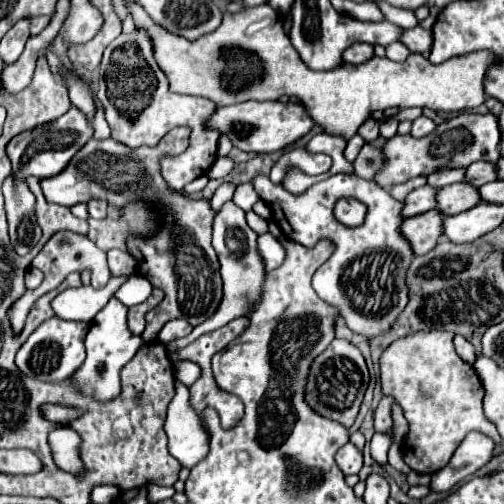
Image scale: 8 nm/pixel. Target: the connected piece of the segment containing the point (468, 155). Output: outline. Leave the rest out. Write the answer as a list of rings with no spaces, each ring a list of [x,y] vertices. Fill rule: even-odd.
[[[464,112],[448,120],[446,124],[440,124],[434,134],[426,138],[414,138],[410,134],[400,136],[396,134],[394,138],[388,140],[388,144],[382,148],[388,164],[382,168],[384,172],[378,176],[378,184],[382,188],[406,182],[414,176],[428,176],[434,170],[442,168],[466,168],[476,160],[486,158],[488,162],[498,162],[500,154],[500,140],[502,140],[502,130],[498,124],[498,118],[494,114],[474,114],[474,112]]]

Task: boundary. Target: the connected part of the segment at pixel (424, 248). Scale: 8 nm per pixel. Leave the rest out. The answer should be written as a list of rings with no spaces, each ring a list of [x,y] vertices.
[[[428,210],[428,214],[406,218],[406,222],[402,224],[402,234],[410,238],[416,256],[422,256],[436,246],[438,238],[444,234],[442,218],[444,216],[438,210]]]

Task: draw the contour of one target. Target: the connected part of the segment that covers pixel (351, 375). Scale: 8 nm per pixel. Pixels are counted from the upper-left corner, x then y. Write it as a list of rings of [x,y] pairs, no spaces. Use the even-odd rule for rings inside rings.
[[[334,338],[330,346],[318,358],[314,358],[308,370],[304,400],[306,404],[310,404],[314,412],[350,428],[358,416],[366,386],[368,386],[368,368],[360,350],[352,346],[348,340]]]

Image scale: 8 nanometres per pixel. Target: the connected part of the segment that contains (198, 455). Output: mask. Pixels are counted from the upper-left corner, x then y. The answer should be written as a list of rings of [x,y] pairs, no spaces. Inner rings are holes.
[[[176,380],[176,396],[168,406],[164,424],[170,454],[186,468],[194,468],[208,454],[208,432],[200,426],[198,416],[190,410],[188,388]]]

